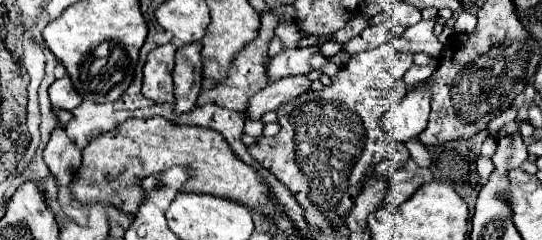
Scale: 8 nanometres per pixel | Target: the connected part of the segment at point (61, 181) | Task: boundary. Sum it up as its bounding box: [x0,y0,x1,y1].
[43,127,81,187]

